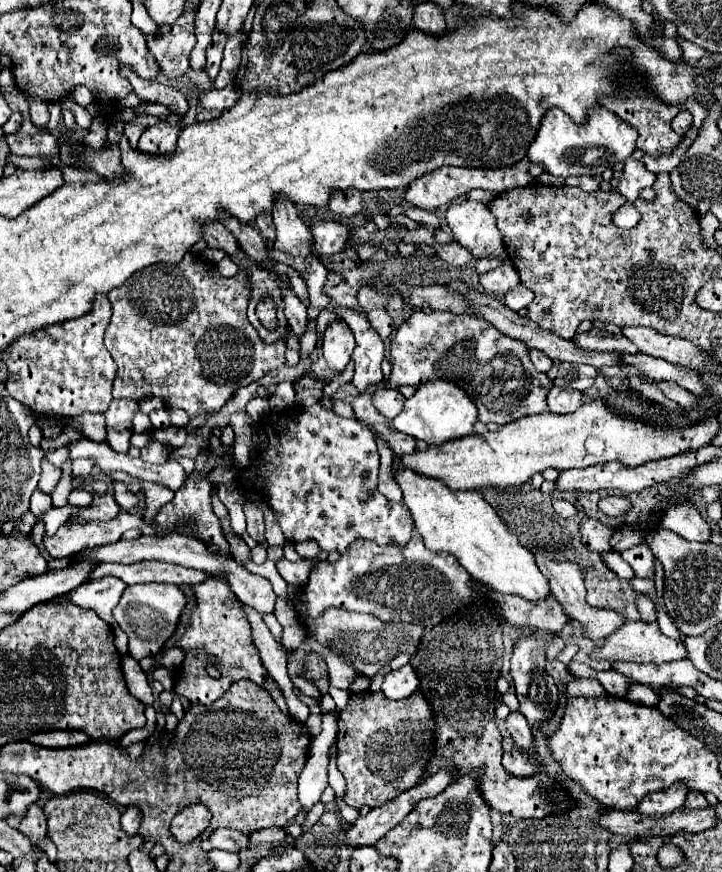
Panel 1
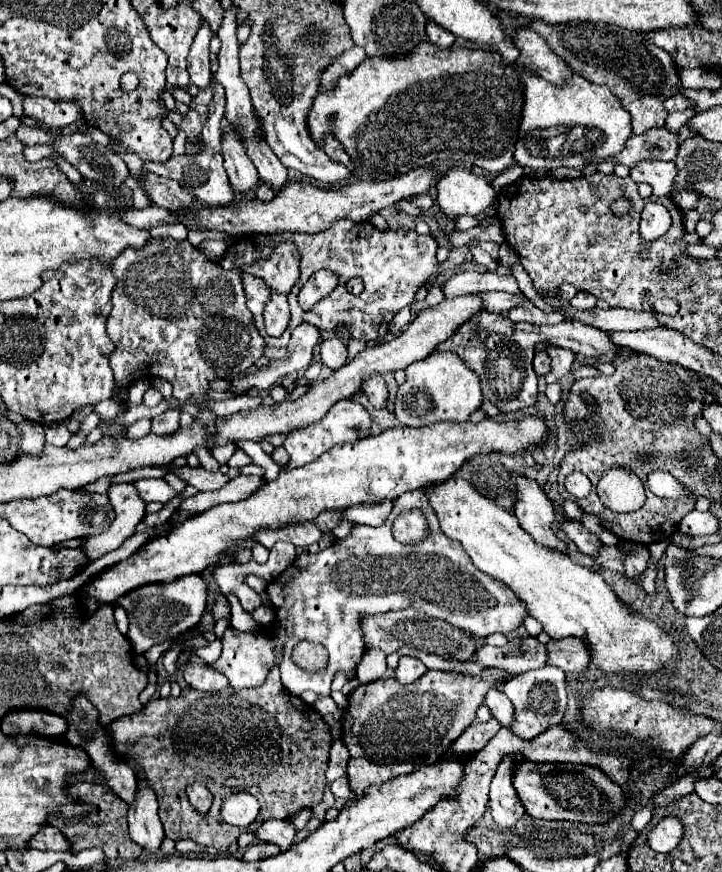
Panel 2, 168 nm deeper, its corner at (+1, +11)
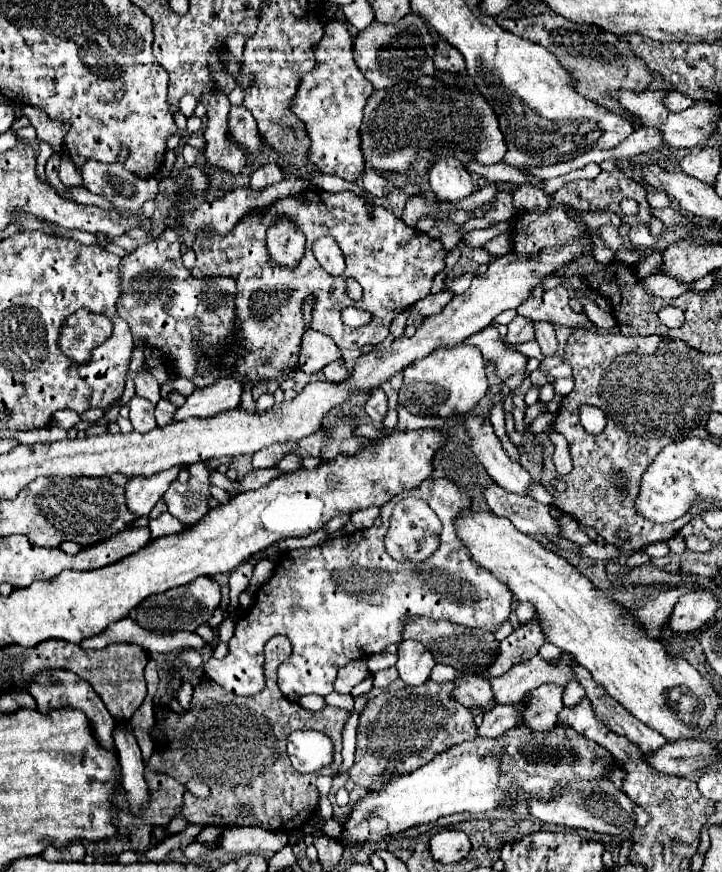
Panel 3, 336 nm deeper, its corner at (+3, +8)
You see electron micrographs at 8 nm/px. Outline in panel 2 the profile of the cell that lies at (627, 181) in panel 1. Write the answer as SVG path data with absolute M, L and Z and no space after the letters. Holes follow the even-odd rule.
M639 161L639 165L631 167L631 179L637 183L649 183L657 197L669 195L673 191L675 175L677 167L673 161Z

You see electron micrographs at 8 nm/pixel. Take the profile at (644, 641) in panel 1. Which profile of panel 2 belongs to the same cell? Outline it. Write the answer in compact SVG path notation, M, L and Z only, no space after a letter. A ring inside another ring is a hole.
M567 637L559 641L551 641L547 645L551 665L561 667L565 673L583 673L589 665L589 649L587 641L579 637Z

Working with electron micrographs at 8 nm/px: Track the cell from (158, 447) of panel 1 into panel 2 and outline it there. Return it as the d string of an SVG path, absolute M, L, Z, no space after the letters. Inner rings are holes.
M165 411L151 419L151 433L175 433L179 429L179 411Z

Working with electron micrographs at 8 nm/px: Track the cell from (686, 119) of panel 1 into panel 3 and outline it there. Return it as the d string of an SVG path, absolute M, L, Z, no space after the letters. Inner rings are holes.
M669 92L665 98L663 98L663 104L667 110L671 112L681 112L685 108L689 108L693 104L693 100L689 100L689 96L683 96L681 92Z

